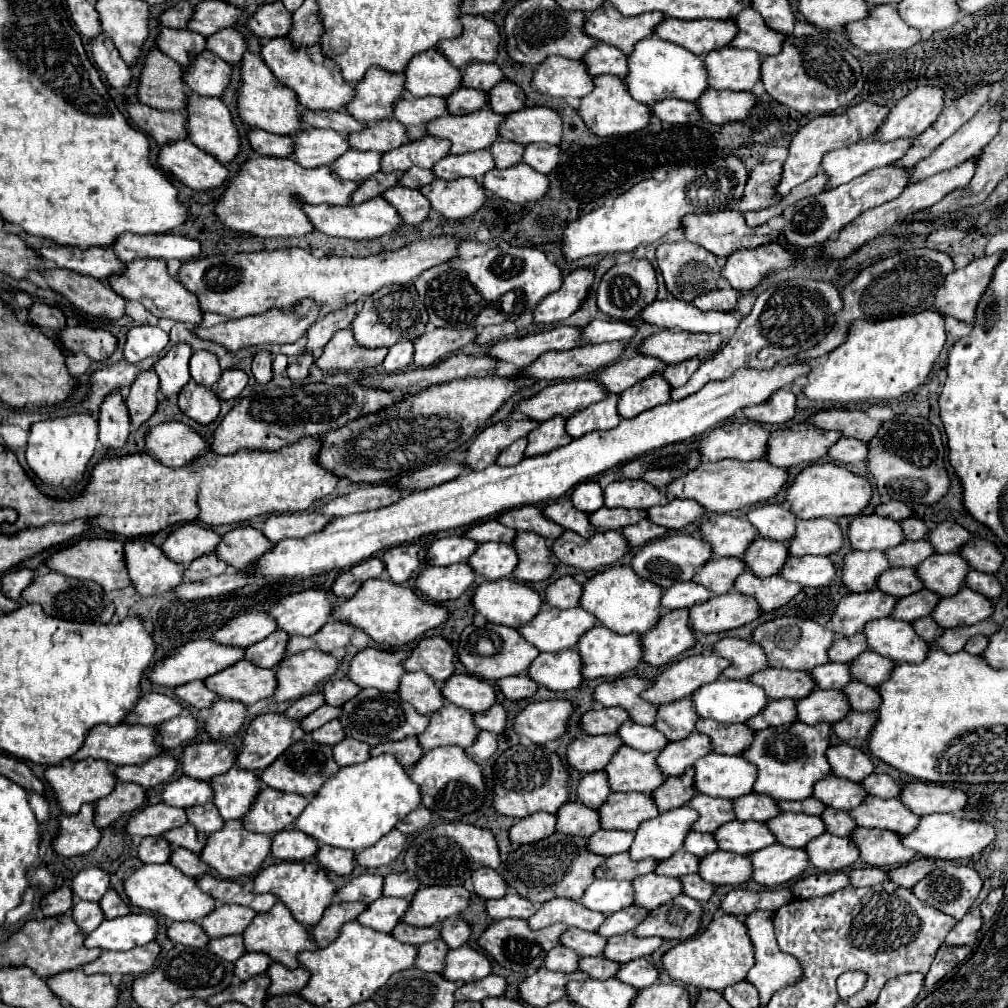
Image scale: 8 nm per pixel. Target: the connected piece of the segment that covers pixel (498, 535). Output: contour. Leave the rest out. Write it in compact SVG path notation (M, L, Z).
M487 519L487 521L481 521L481 523L475 523L473 527L469 527L463 537L467 539L473 539L477 543L485 543L485 541L505 541L505 543L511 543L513 537L515 537L515 531L501 525L499 521L495 519Z

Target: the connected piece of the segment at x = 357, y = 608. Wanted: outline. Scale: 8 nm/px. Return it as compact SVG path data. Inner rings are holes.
M367 579L361 583L357 593L351 599L341 601L333 615L339 613L341 623L349 623L363 633L367 633L373 641L389 645L389 647L401 647L417 637L421 637L427 629L435 629L447 619L447 609L435 603L421 601L409 587L395 585L387 579Z

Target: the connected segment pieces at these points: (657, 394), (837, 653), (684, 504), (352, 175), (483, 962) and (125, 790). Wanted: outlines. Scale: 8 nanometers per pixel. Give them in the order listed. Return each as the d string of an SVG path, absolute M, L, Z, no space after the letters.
M651 373L619 397L619 413L625 419L631 419L655 405L663 405L671 399L671 385L663 373Z
M855 633L853 637L837 637L835 643L827 649L827 655L831 661L839 661L839 663L849 663L853 661L859 653L863 653L867 649L867 643L863 639L861 633Z
M673 499L663 507L651 507L647 509L647 519L655 525L665 527L667 531L679 531L687 523L699 519L705 513L703 507L695 505L695 501L689 499Z
M349 149L331 163L331 171L337 177L343 177L347 181L361 183L363 179L367 179L379 171L379 157L381 157L381 153Z
M467 945L447 951L445 967L441 971L441 975L445 979L463 981L463 983L483 979L489 973L491 973L491 961L487 959L487 955L477 949L467 947Z
M117 783L115 789L95 803L95 825L107 827L123 813L137 811L145 801L145 791L135 783Z

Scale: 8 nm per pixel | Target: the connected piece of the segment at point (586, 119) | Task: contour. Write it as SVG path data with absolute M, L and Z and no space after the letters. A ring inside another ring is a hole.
M597 75L593 77L593 91L589 95L585 95L579 103L579 117L583 119L583 123L587 125L587 129L599 137L607 137L607 135L629 135L635 131L641 131L643 127L647 127L649 117L651 117L651 109L639 101L635 101L627 89L623 89L623 83L619 77L615 75Z

